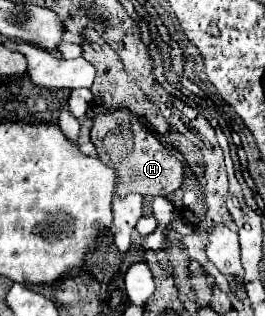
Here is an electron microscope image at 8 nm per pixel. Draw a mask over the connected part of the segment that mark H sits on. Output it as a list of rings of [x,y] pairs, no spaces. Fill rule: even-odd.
[[[111,111],[103,115],[95,115],[93,129],[91,129],[91,141],[97,147],[97,157],[117,169],[119,183],[117,183],[117,195],[125,197],[127,193],[139,193],[145,197],[167,197],[173,191],[177,191],[183,183],[183,163],[169,153],[167,147],[161,145],[161,141],[153,135],[149,125],[139,119],[137,115],[131,115],[129,111]]]

